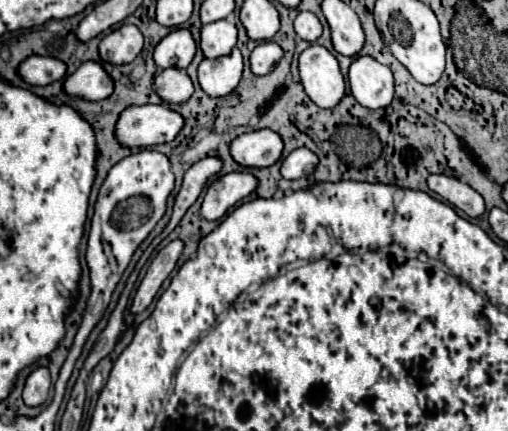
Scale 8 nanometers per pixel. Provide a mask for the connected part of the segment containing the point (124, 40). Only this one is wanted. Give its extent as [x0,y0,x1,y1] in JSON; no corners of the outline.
[99,25,143,65]

